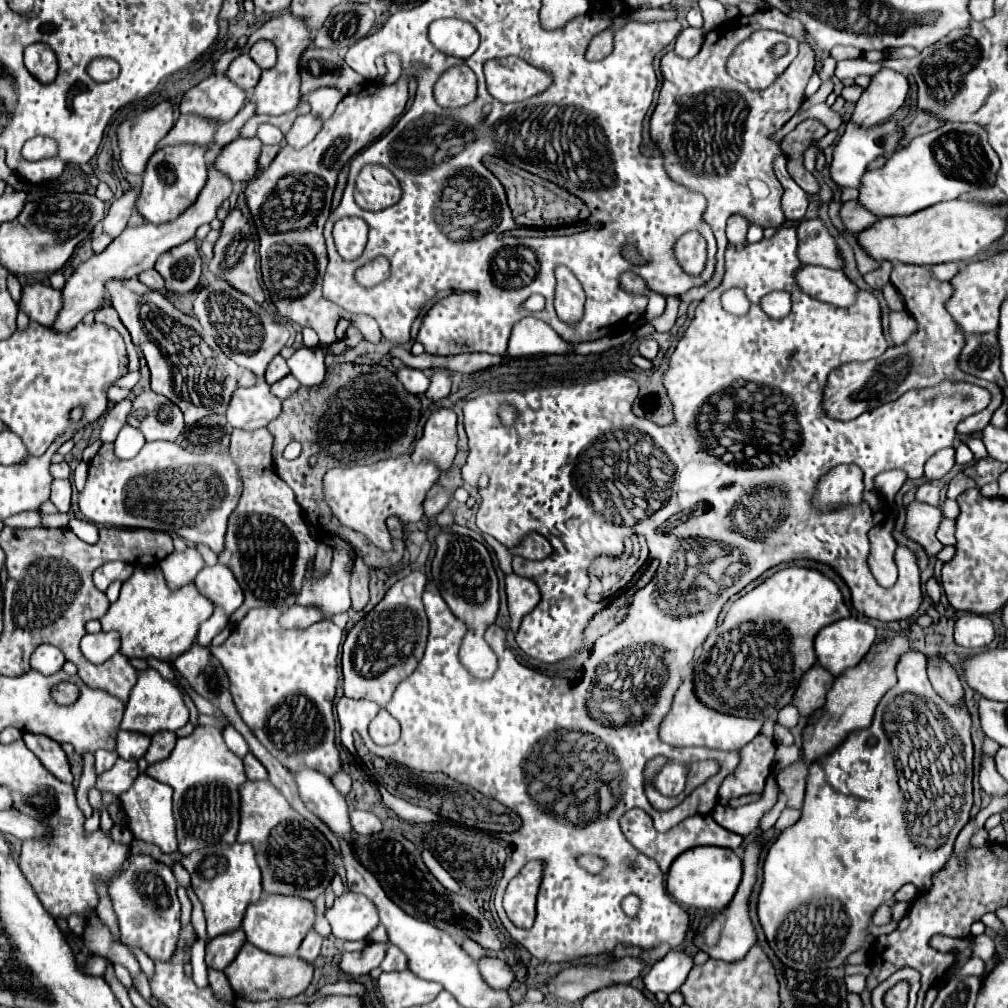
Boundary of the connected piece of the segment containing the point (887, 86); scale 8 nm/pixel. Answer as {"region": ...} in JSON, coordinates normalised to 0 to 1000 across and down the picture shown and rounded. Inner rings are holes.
{"region":[[[876,67],[864,77],[862,85],[850,99],[850,107],[844,119],[858,127],[874,123],[896,105],[900,93],[902,93],[900,75]]]}

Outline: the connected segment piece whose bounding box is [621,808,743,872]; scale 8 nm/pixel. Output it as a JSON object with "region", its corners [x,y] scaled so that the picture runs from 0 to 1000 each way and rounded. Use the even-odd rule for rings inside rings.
{"region":[[[624,804],[618,812],[616,812],[616,823],[620,827],[620,831],[638,847],[646,849],[648,853],[652,853],[652,857],[656,859],[658,865],[664,863],[668,851],[672,851],[678,843],[689,841],[689,839],[717,839],[717,841],[725,841],[731,843],[737,835],[737,829],[727,827],[719,821],[715,821],[703,808],[701,810],[686,810],[682,813],[678,813],[676,817],[672,817],[670,821],[666,821],[662,827],[660,825],[652,825],[648,819],[648,813],[642,806],[638,804]]]}

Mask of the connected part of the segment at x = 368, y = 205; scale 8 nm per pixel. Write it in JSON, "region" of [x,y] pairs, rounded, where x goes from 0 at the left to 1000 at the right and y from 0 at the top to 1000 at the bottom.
{"region":[[[360,167],[354,181],[354,202],[362,208],[390,204],[398,196],[396,179],[384,167]]]}

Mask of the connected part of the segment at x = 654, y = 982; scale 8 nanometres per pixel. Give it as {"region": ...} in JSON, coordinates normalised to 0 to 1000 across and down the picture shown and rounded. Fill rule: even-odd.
{"region":[[[666,942],[660,950],[656,950],[652,956],[646,958],[646,962],[640,968],[640,980],[644,984],[672,984],[676,976],[682,972],[684,964],[688,960],[688,950],[682,948],[678,942]]]}

